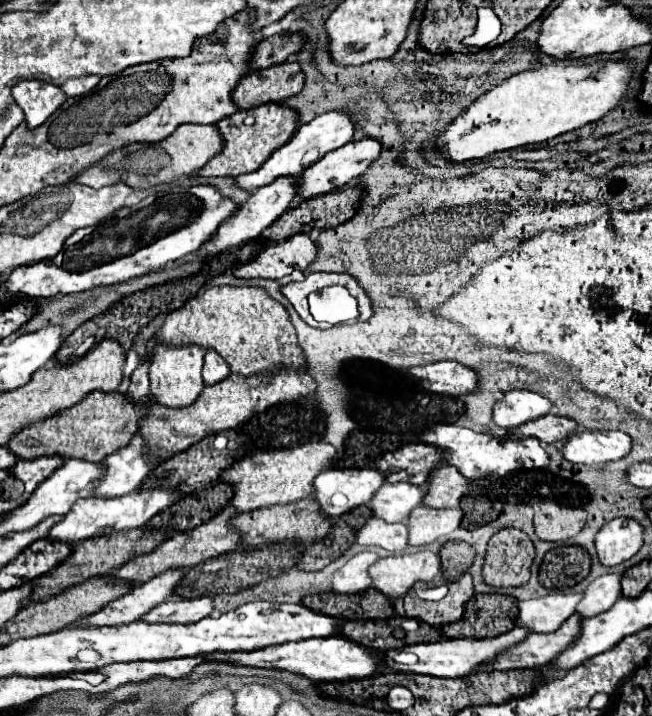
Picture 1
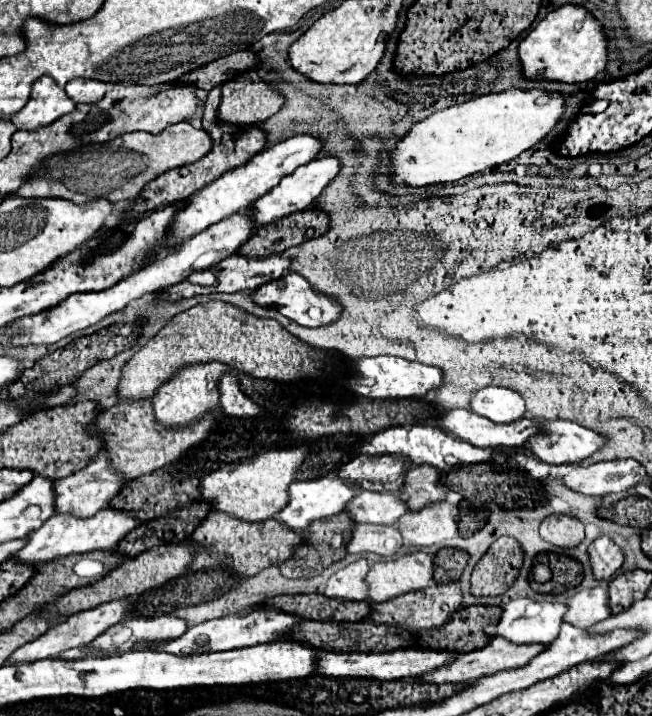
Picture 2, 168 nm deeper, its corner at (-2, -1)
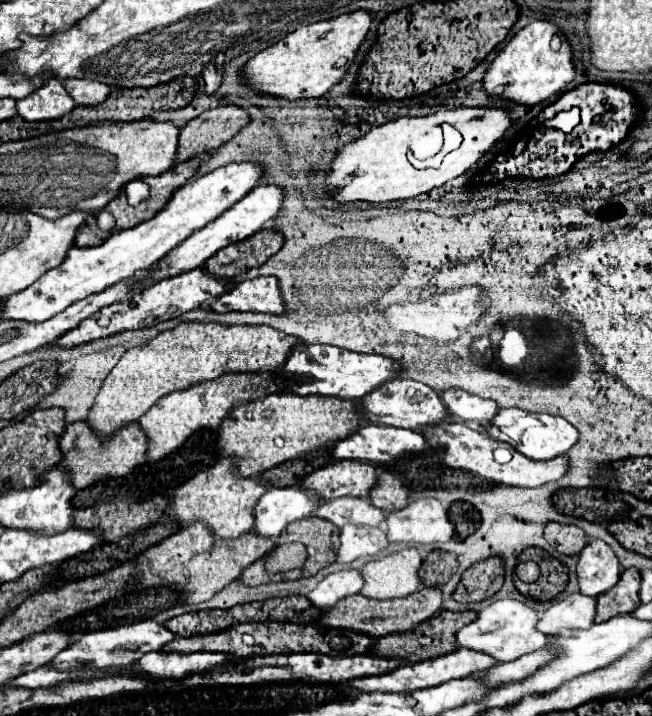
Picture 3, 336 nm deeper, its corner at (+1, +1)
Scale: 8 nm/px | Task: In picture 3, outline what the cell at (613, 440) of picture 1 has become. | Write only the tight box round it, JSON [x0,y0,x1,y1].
[486,409,580,461]

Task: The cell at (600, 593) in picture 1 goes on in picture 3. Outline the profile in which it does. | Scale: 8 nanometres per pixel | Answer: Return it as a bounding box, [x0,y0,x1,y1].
[538,591,596,635]

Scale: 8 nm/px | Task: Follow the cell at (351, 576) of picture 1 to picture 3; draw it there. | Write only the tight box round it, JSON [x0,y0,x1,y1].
[308,569,364,609]

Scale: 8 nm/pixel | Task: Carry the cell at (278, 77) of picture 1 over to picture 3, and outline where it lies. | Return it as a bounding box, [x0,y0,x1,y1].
[178,105,248,161]

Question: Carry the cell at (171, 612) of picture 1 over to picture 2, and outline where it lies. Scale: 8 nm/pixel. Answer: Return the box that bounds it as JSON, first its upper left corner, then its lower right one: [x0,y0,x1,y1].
[85,615,185,655]

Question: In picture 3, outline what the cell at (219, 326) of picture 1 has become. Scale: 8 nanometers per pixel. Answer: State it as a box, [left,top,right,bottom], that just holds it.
[88,323,300,437]

